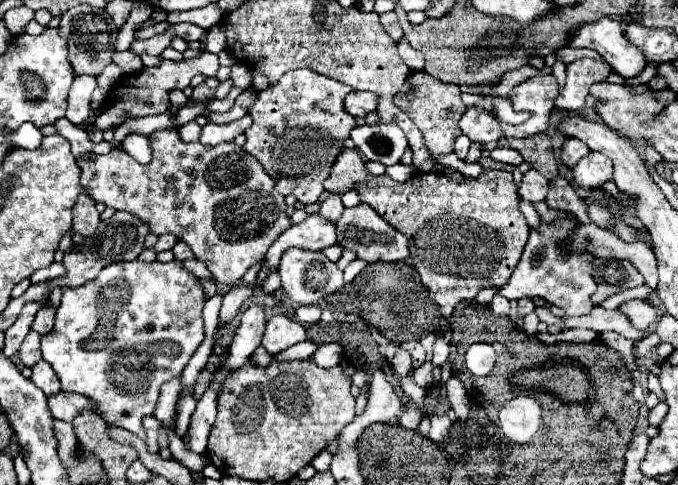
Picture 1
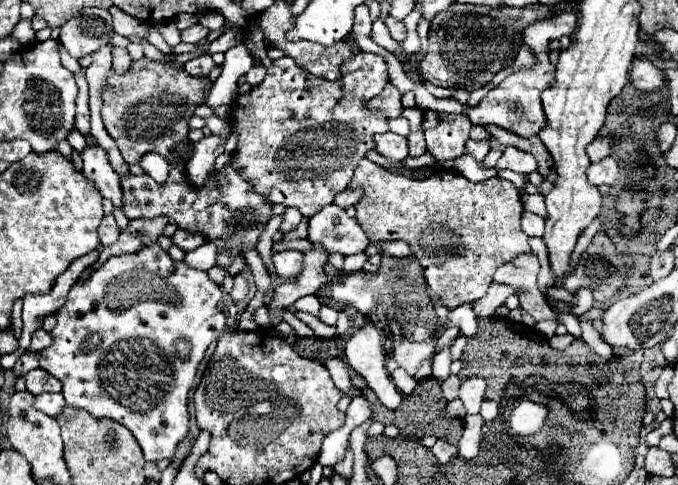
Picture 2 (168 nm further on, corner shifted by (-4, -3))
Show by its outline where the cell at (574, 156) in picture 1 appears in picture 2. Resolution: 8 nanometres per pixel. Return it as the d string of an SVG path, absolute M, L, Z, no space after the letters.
M596 139L596 141L592 141L586 147L586 153L588 153L590 161L596 163L596 161L600 161L600 159L604 159L604 157L610 155L610 141L608 139Z

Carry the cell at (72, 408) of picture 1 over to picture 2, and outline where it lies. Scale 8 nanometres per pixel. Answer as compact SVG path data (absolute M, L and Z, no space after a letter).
M42 393L36 397L34 407L50 417L58 417L66 407L66 401L62 399L62 393Z

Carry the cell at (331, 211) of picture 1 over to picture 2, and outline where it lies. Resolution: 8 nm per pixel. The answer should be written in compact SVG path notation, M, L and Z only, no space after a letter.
M344 189L344 191L334 199L334 203L336 203L338 207L342 207L342 209L348 209L350 205L358 203L360 197L362 197L362 189Z

